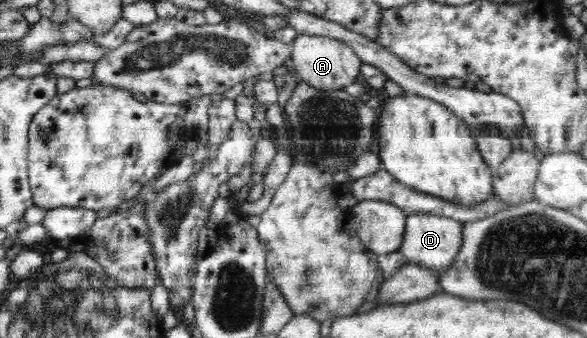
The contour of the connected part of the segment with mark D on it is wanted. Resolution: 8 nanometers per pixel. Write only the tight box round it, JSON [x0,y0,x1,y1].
[399,214,463,274]

